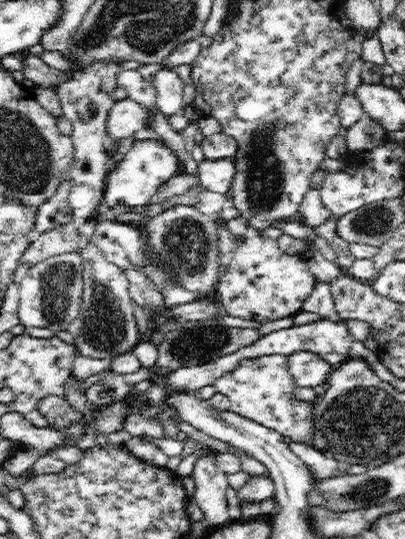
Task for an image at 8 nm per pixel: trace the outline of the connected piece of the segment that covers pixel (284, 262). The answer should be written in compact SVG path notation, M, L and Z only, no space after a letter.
M261 234L243 240L237 249L228 271L220 276L216 288L217 300L228 316L266 323L268 320L291 317L302 309L304 300L312 294L318 281L300 256L274 256L272 239Z

